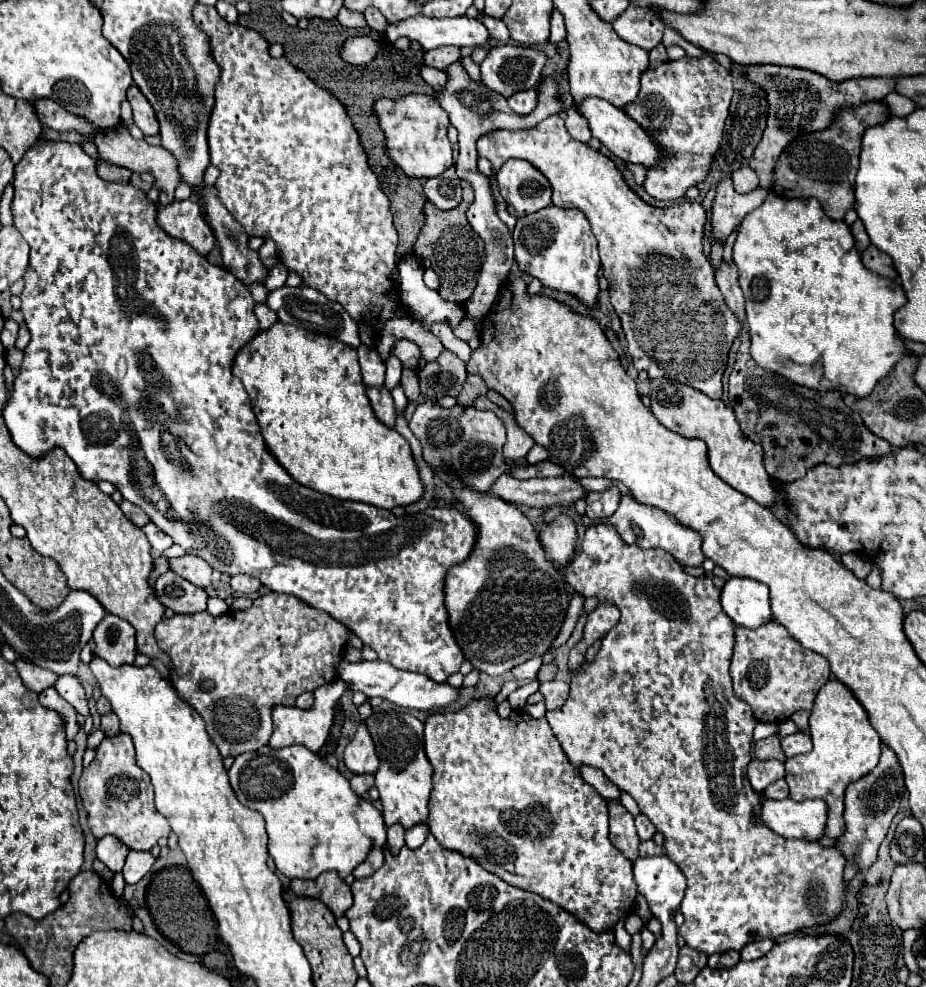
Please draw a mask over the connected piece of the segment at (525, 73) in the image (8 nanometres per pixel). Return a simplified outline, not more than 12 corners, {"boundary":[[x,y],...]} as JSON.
{"boundary":[[498,45],[480,63],[488,89],[538,87],[544,53]]}

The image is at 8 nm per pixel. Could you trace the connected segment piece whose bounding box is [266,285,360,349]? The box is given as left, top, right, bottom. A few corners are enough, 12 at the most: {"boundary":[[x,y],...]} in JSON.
{"boundary":[[300,285],[270,291],[282,323],[358,349],[356,321],[340,303]]}

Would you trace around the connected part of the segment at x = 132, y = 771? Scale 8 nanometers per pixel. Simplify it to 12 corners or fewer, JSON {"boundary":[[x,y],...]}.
{"boundary":[[126,733],[80,777],[96,839],[150,851],[170,833]]}

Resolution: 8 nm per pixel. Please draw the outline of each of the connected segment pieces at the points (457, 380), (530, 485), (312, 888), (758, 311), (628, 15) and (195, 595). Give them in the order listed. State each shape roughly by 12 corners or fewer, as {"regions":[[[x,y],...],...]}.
{"regions":[[[444,351],[418,371],[426,399],[456,397],[466,365]],[[572,473],[518,481],[502,475],[490,493],[504,501],[552,507],[586,497]],[[332,871],[294,879],[296,895],[324,901],[336,917],[352,905],[350,887]],[[770,193],[734,257],[750,355],[866,397],[902,285],[844,221]],[[630,5],[614,31],[646,51],[662,41],[652,9]],[[172,571],[158,577],[158,597],[174,613],[206,611],[208,595]]]}

